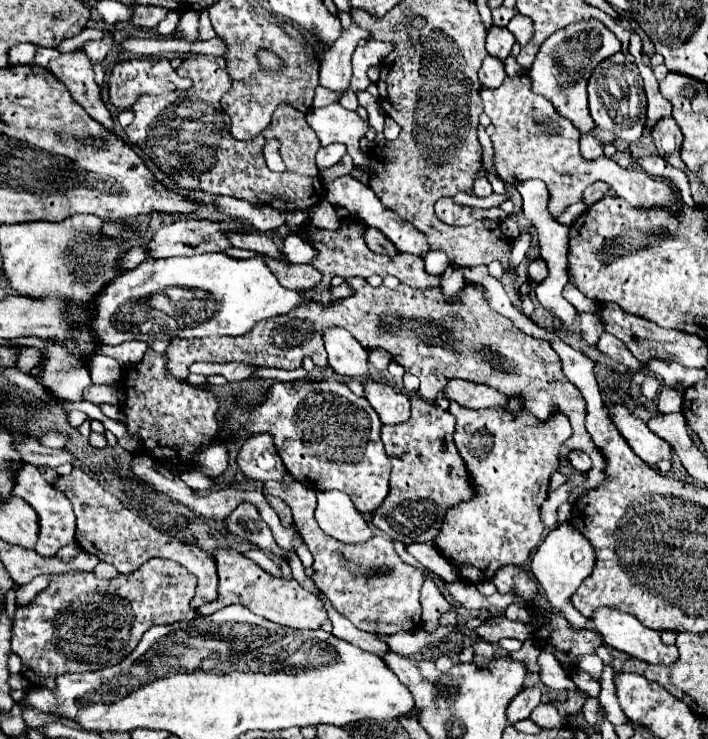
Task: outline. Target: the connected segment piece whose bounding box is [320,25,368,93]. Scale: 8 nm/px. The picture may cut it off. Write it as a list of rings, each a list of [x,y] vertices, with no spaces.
[[[352,25],[350,29],[344,29],[340,41],[336,41],[336,45],[332,45],[332,49],[324,53],[324,59],[320,65],[322,87],[336,93],[344,93],[350,89],[350,79],[352,79],[350,55],[354,53],[356,43],[360,39],[368,39],[368,31]]]

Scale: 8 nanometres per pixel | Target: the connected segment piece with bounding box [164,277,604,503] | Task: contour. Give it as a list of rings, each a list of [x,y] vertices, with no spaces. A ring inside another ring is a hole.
[[[350,277],[346,279],[346,283],[354,289],[354,295],[338,299],[334,303],[308,301],[286,315],[260,321],[252,329],[252,333],[246,333],[244,337],[176,337],[170,341],[164,353],[168,359],[166,369],[176,379],[186,379],[188,367],[194,361],[240,361],[254,367],[300,369],[304,357],[310,357],[316,367],[328,369],[322,331],[340,327],[350,331],[352,337],[366,349],[384,349],[388,353],[392,349],[392,361],[400,361],[406,373],[412,373],[420,379],[420,397],[426,401],[436,399],[440,389],[446,385],[446,379],[460,377],[474,383],[490,385],[508,397],[522,395],[526,407],[542,419],[546,419],[552,409],[560,409],[562,413],[570,415],[572,423],[572,437],[566,441],[568,447],[584,451],[594,465],[594,471],[590,473],[582,489],[576,489],[576,493],[572,493],[570,503],[576,501],[580,493],[594,489],[604,481],[604,457],[584,429],[586,401],[580,389],[564,377],[560,357],[550,347],[550,343],[526,335],[508,317],[494,311],[486,301],[484,287],[468,283],[460,289],[454,301],[446,301],[440,287],[426,291],[406,285],[398,285],[396,289],[388,289],[384,285],[372,287],[364,277]]]

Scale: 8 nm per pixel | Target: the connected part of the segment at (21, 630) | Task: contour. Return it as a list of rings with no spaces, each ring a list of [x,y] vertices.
[[[150,559],[148,563],[142,565],[140,571],[134,571],[130,575],[116,575],[110,581],[98,579],[94,577],[94,573],[76,573],[76,575],[58,575],[44,591],[40,591],[28,605],[18,605],[16,613],[14,613],[14,627],[12,627],[12,651],[22,659],[22,675],[32,683],[32,685],[50,685],[50,679],[56,675],[64,675],[64,673],[84,673],[84,671],[96,671],[114,663],[120,663],[140,641],[142,633],[146,633],[152,625],[164,625],[164,623],[178,623],[178,621],[192,621],[194,619],[194,609],[190,607],[190,599],[194,597],[194,589],[196,589],[196,577],[192,573],[188,573],[188,569],[184,569],[180,563],[176,561],[168,561],[168,559]]]

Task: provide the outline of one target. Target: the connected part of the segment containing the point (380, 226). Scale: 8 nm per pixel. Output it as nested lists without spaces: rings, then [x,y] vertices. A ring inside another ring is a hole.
[[[348,175],[348,177],[340,177],[340,179],[332,181],[332,183],[326,183],[326,185],[324,185],[324,199],[330,201],[332,205],[336,205],[336,203],[342,205],[344,209],[350,211],[352,217],[364,221],[368,227],[376,227],[378,231],[382,231],[382,233],[396,245],[396,249],[398,249],[400,253],[410,253],[410,255],[424,257],[424,255],[430,251],[428,239],[426,239],[424,233],[420,233],[414,225],[410,225],[410,221],[404,221],[402,217],[398,217],[392,209],[388,209],[388,207],[372,193],[372,189],[368,189],[368,185],[360,183],[358,179],[350,177],[350,175]]]

